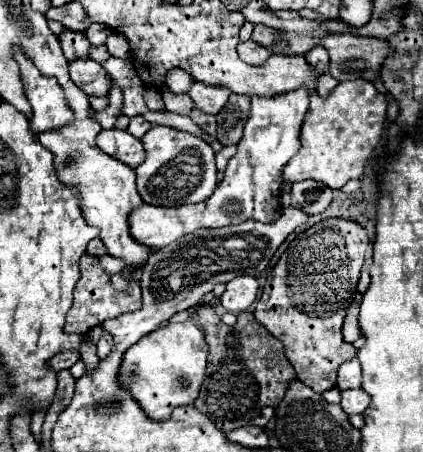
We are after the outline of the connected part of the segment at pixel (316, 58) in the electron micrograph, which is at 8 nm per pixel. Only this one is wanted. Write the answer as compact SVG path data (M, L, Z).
M320 45L312 47L306 57L318 71L322 71L322 73L328 71L328 51L326 51L326 47L320 47Z

